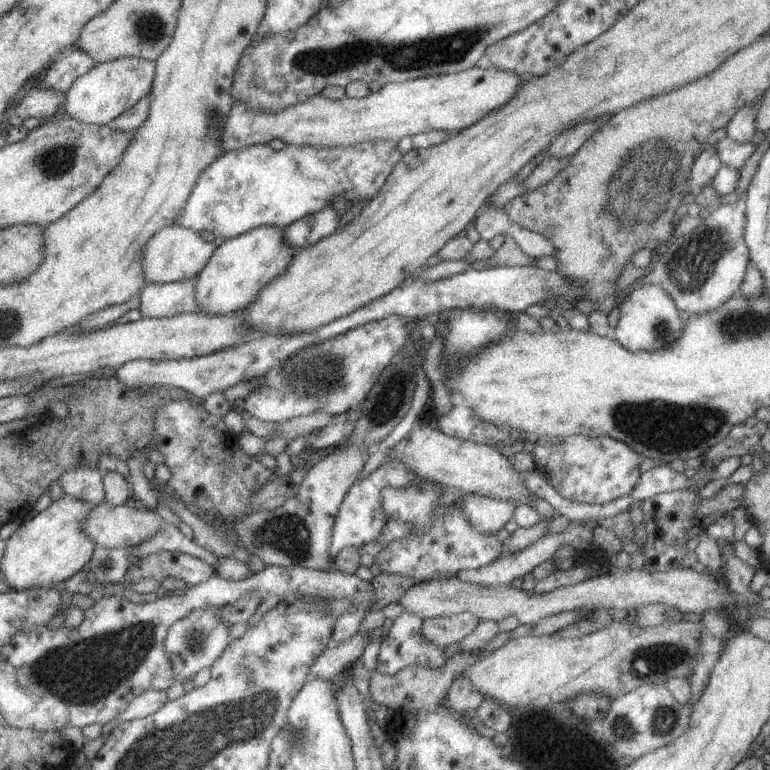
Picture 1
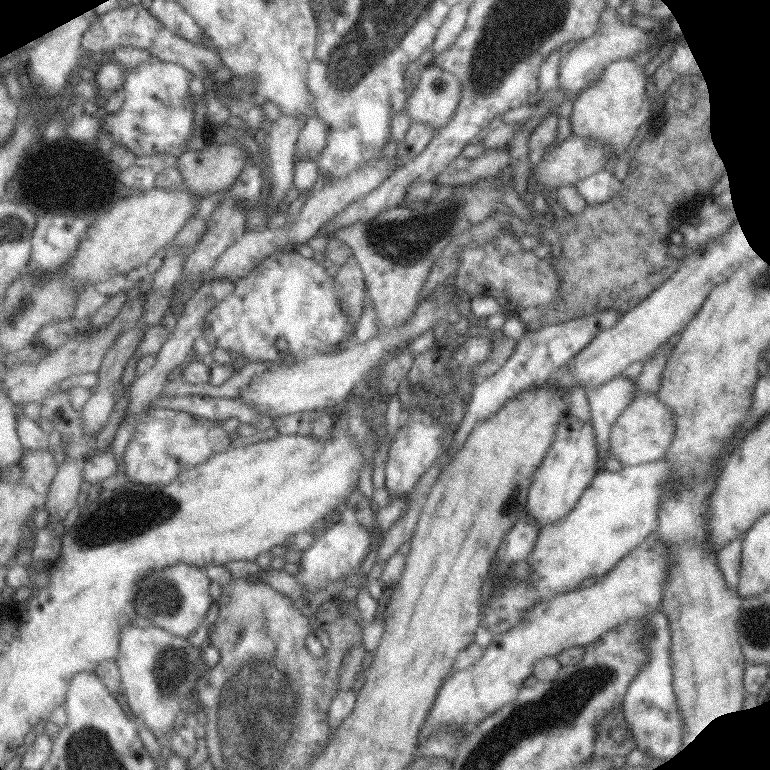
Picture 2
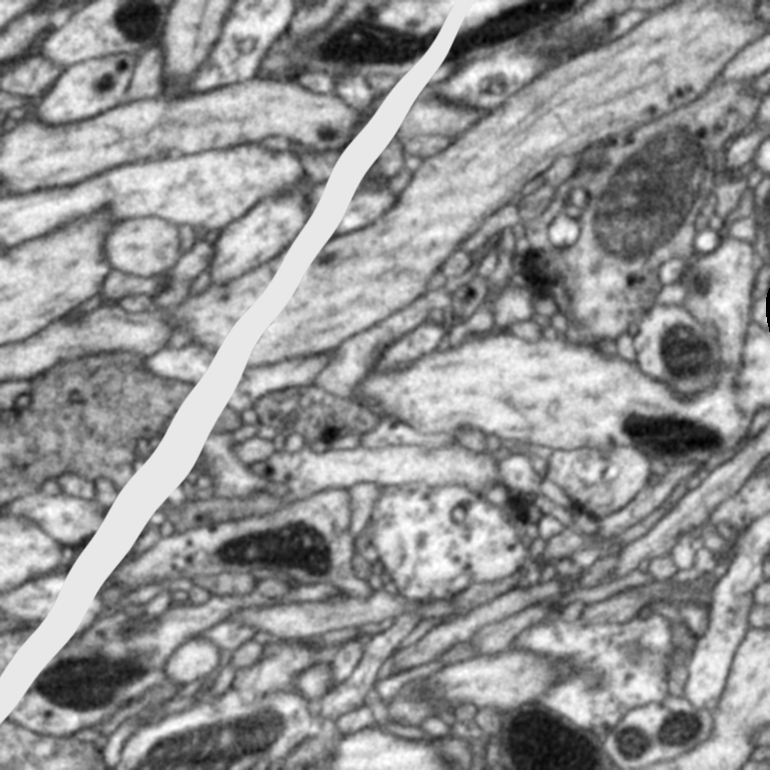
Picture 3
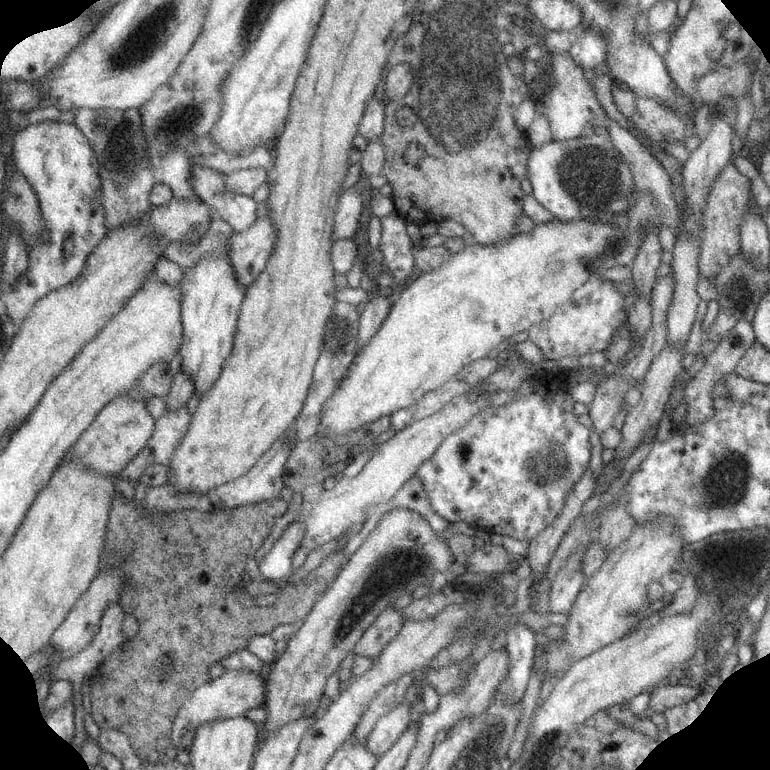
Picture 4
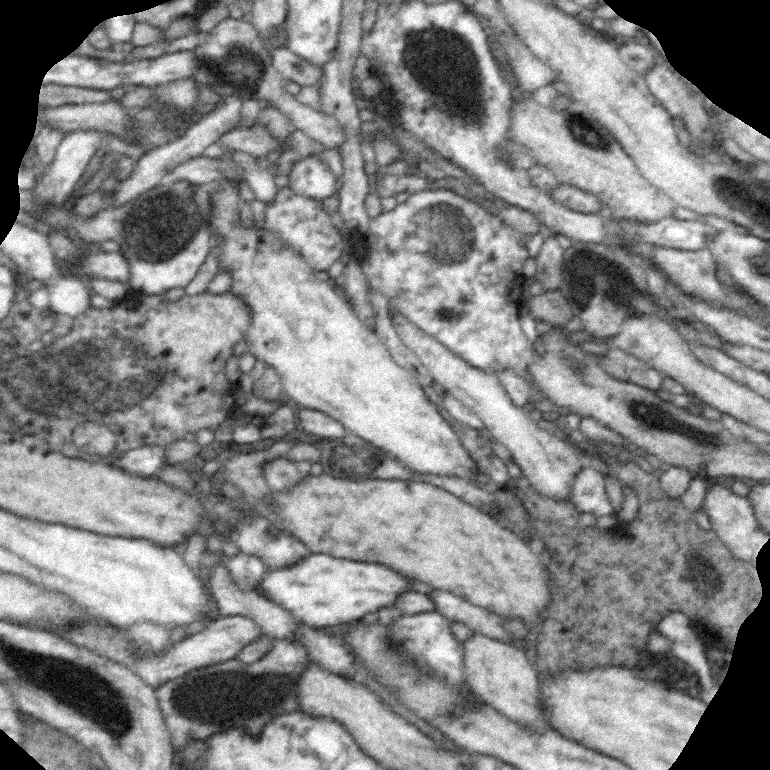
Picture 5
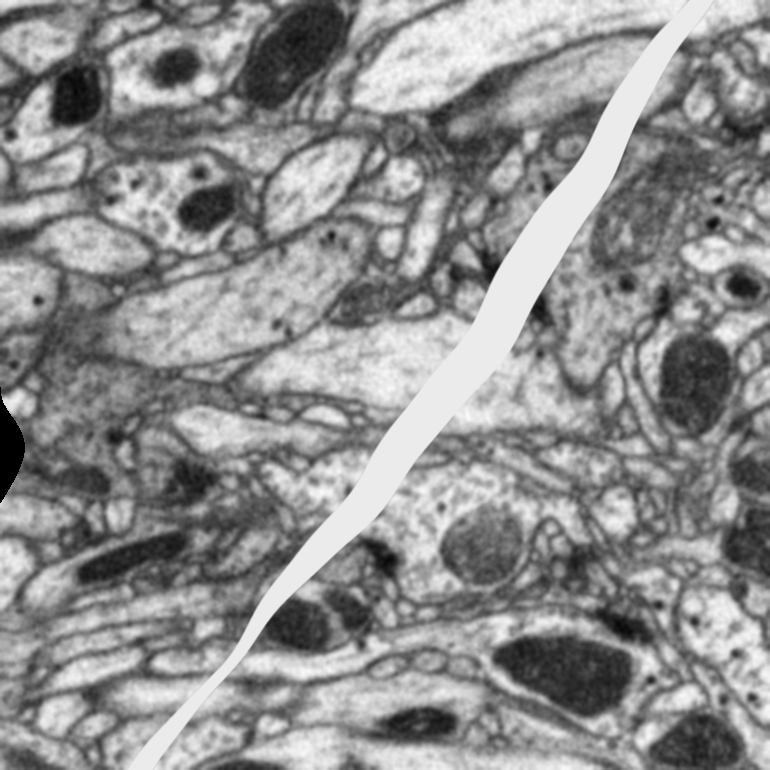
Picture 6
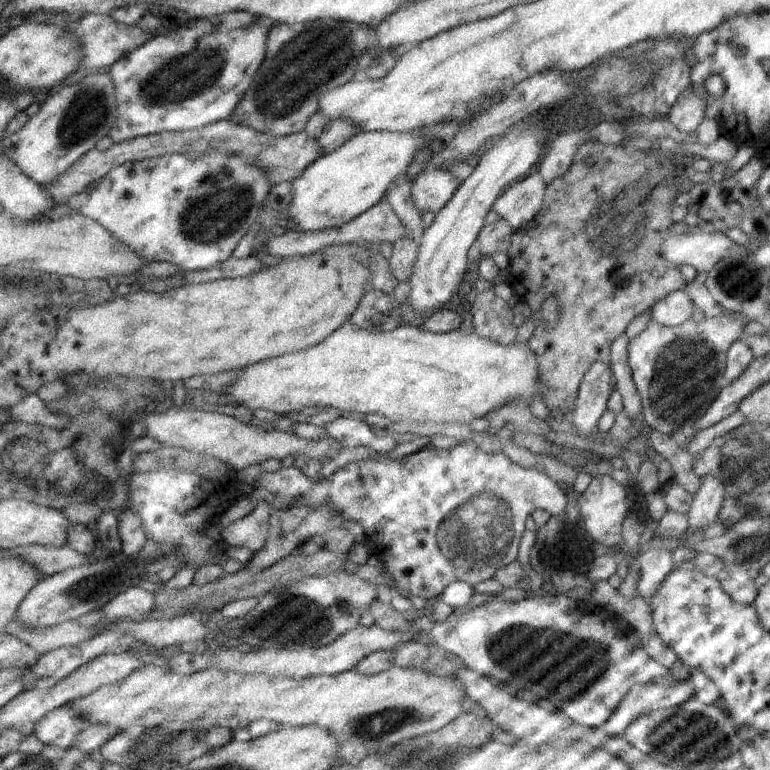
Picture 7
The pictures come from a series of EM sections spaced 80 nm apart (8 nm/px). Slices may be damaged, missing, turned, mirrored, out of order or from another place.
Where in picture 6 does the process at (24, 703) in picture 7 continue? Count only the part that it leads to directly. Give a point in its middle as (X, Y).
(82, 673)

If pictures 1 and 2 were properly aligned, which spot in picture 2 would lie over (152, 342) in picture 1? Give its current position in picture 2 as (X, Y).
(612, 350)

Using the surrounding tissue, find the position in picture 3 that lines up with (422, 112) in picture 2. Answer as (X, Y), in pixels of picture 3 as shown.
(220, 650)

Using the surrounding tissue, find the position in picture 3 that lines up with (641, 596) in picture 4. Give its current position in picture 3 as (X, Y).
(453, 712)

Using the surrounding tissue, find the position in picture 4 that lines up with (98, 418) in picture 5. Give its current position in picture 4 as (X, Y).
(419, 89)

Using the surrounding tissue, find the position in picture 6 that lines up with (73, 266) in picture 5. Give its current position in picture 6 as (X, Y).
(724, 278)

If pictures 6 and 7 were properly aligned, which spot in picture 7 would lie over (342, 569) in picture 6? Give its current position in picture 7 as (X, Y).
(332, 562)

